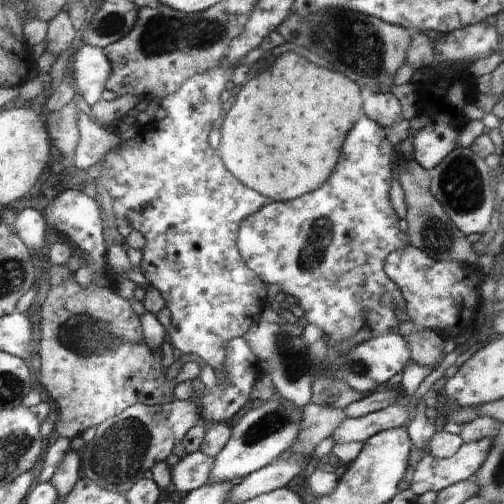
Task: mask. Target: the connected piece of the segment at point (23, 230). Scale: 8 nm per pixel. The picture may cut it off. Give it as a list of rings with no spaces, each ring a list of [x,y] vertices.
[[[24,208],[22,212],[16,214],[14,228],[25,241],[26,248],[40,253],[44,246],[44,236],[46,236],[46,219],[45,216],[34,208]]]

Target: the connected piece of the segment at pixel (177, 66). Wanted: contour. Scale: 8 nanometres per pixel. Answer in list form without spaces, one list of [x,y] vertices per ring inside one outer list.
[[[160,4],[154,8],[142,7],[138,10],[133,30],[102,49],[112,66],[110,76],[104,82],[104,90],[110,90],[119,97],[164,99],[174,94],[194,74],[218,66],[224,60],[230,42],[242,34],[245,23],[245,19],[228,14],[216,5],[195,13]]]

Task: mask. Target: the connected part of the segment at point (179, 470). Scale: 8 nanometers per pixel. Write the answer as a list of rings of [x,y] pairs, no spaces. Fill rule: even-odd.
[[[199,450],[187,454],[178,464],[170,467],[172,489],[189,493],[200,488],[210,480],[210,472],[214,468],[214,458],[206,456]]]

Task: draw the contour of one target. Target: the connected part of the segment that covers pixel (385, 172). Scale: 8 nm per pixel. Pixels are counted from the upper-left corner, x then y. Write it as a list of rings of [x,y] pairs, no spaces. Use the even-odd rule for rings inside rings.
[[[362,118],[358,120],[358,124],[354,124],[354,128],[348,132],[346,140],[344,140],[344,146],[342,146],[342,154],[340,154],[340,160],[334,168],[334,172],[330,174],[330,180],[326,180],[326,184],[310,194],[304,194],[296,200],[290,200],[290,202],[270,202],[270,204],[265,204],[254,212],[250,216],[246,216],[242,222],[237,232],[237,248],[240,252],[242,260],[246,263],[246,266],[250,268],[258,278],[262,278],[267,285],[274,284],[274,286],[280,286],[281,292],[284,292],[286,295],[291,294],[296,298],[297,304],[304,310],[305,318],[310,324],[315,324],[323,331],[323,336],[325,339],[338,344],[343,340],[349,339],[352,336],[355,336],[363,328],[368,328],[371,331],[371,336],[368,338],[373,339],[375,336],[382,336],[382,334],[388,334],[395,331],[395,327],[400,322],[392,308],[384,306],[382,304],[382,296],[384,294],[390,294],[394,304],[398,308],[405,310],[406,302],[402,292],[398,290],[398,286],[390,280],[390,277],[384,272],[384,261],[386,257],[398,248],[404,248],[404,246],[409,244],[409,240],[405,237],[398,228],[399,218],[392,208],[390,203],[390,186],[392,184],[393,172],[391,171],[391,157],[393,152],[393,144],[386,138],[384,132],[384,127],[381,127],[379,124],[376,124],[371,118]]]

